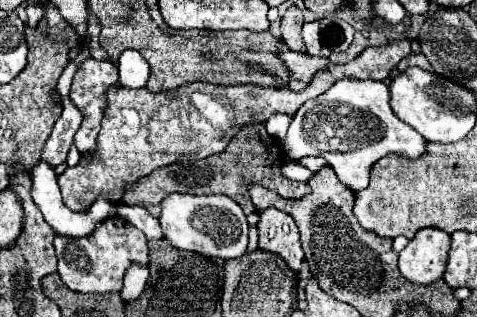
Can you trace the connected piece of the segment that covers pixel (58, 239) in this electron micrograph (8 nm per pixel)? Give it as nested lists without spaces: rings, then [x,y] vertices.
[[[109,216],[95,226],[89,236],[73,238],[55,234],[53,246],[59,258],[59,276],[61,282],[75,292],[83,294],[105,294],[105,292],[119,292],[123,288],[125,270],[133,264],[135,258],[149,258],[147,238],[141,230],[133,224],[123,220],[121,216]]]

